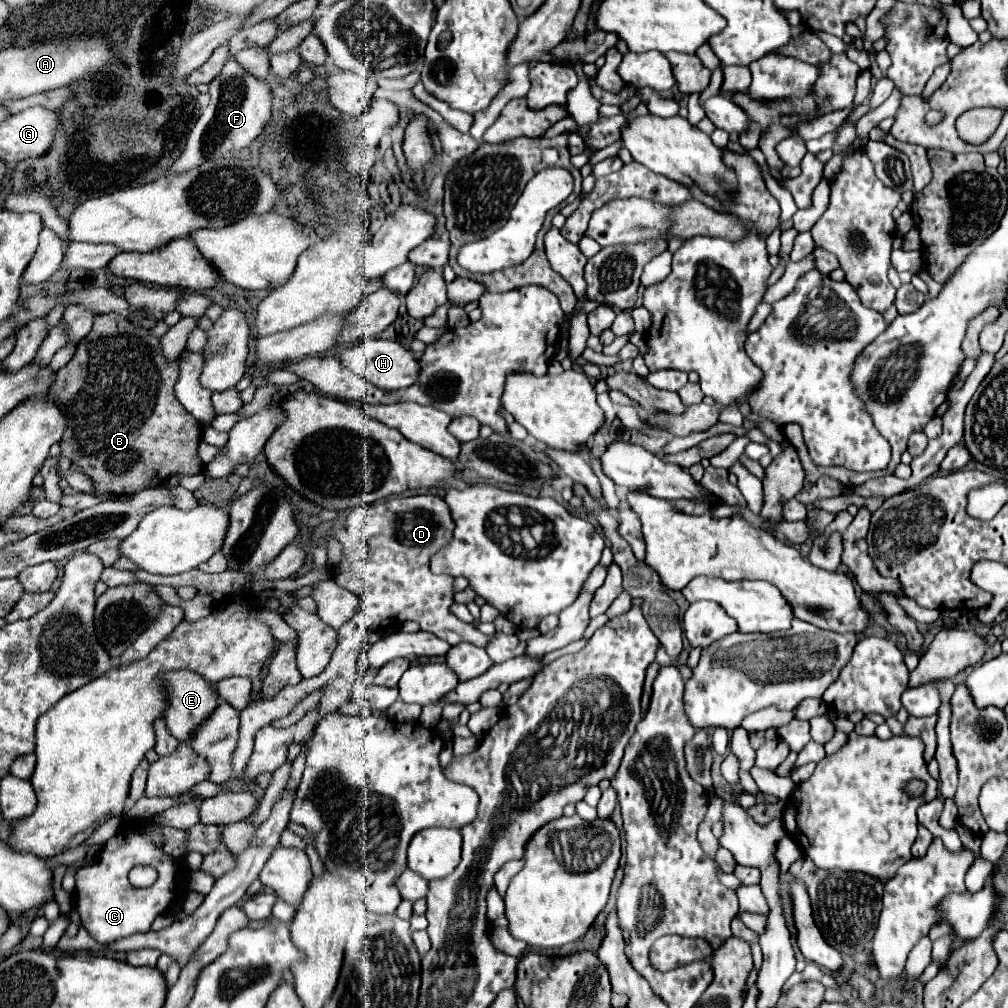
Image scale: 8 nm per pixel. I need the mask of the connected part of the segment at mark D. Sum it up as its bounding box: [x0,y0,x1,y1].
[233,494,493,776]

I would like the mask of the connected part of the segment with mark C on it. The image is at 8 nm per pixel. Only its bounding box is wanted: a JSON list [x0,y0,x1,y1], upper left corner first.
[75,830,183,944]

